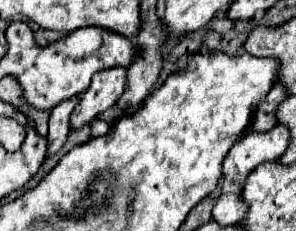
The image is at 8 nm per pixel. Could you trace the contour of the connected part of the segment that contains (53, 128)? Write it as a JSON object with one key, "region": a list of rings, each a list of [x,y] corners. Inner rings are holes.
{"region":[[[80,95],[72,97],[68,101],[58,103],[52,113],[50,113],[50,131],[48,131],[48,157],[52,157],[66,141],[68,133],[70,133],[70,123],[68,117],[74,111],[74,107],[78,105]]]}

